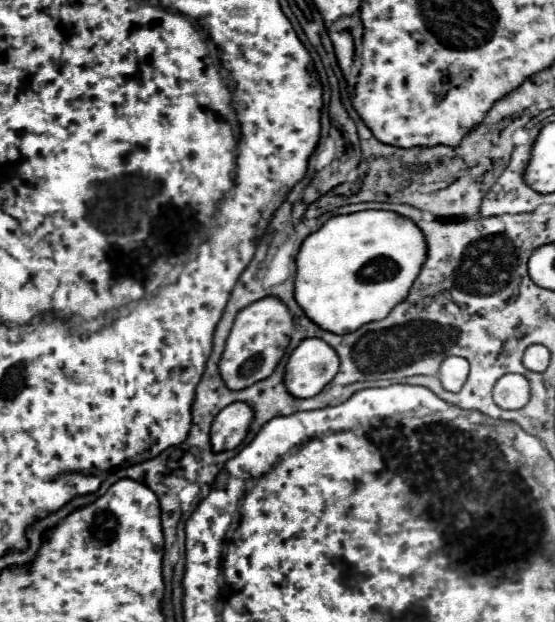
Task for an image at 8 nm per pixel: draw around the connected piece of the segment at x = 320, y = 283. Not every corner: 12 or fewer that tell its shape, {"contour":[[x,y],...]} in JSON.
{"contour":[[385,210],[331,216],[295,300],[333,334],[383,320],[427,258]]}

